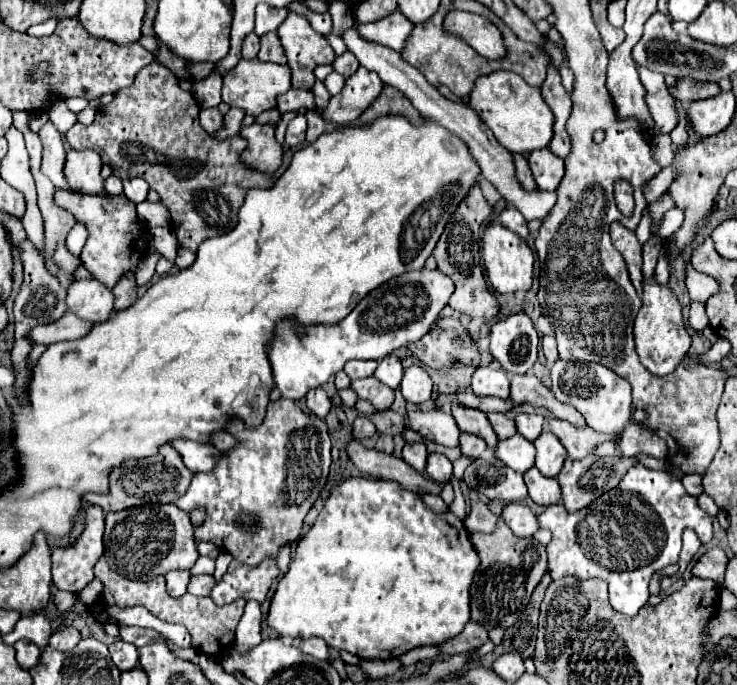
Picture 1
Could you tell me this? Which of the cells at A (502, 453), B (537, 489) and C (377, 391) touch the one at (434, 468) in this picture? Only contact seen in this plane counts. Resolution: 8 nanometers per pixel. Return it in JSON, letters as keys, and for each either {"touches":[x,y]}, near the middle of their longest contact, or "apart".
{"A":"apart","B":"apart","C":"apart"}

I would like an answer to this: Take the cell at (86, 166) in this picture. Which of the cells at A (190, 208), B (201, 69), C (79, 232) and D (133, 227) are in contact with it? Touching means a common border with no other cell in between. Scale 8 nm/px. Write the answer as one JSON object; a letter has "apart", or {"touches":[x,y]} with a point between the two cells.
{"A":{"touches":[88,149]},"B":"apart","C":"apart","D":{"touches":[88,193]}}

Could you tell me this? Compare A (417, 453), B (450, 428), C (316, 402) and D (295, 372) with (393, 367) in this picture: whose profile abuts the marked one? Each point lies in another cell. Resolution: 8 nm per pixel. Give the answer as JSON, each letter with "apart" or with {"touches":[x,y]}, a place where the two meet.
{"A":"apart","B":"apart","C":"apart","D":{"touches":[386,356]}}

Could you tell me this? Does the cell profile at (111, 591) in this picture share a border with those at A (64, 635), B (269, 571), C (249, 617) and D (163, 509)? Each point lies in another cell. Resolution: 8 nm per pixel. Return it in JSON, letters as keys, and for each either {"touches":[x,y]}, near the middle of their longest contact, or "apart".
{"A":"apart","B":{"touches":[226,604]},"C":{"touches":[237,624]},"D":{"touches":[125,576]}}

